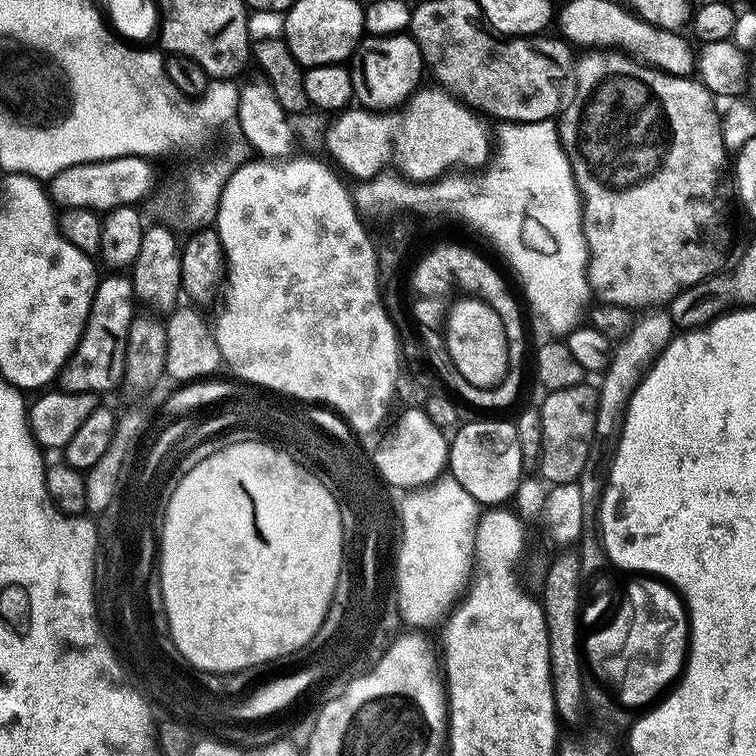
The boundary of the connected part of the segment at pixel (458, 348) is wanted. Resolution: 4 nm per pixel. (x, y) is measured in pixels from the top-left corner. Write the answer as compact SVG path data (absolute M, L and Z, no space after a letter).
M462 298L448 316L448 332L443 333L444 346L450 350L454 370L470 385L480 388L498 386L508 373L508 343L502 320L490 306L475 298Z

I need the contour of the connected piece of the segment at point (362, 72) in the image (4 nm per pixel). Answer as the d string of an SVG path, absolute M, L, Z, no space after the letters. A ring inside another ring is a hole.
M411 35L368 36L361 40L351 61L354 100L361 108L373 112L396 110L421 87L420 75L425 75L426 65Z

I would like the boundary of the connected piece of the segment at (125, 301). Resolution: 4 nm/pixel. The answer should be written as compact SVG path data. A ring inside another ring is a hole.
M127 275L108 276L97 283L84 333L60 371L58 384L63 391L103 394L121 383L123 364L126 362L127 334L134 319L134 297L132 281Z

